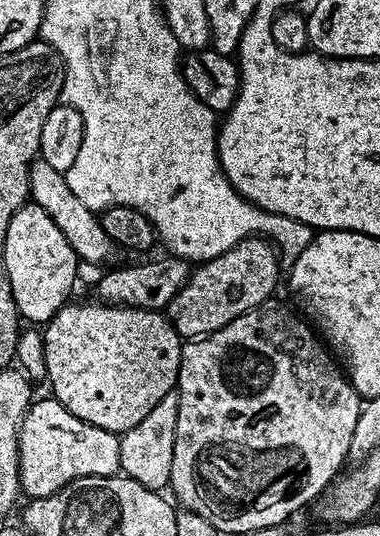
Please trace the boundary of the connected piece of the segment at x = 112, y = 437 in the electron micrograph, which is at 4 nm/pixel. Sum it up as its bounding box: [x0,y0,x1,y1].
[22,398,121,497]

